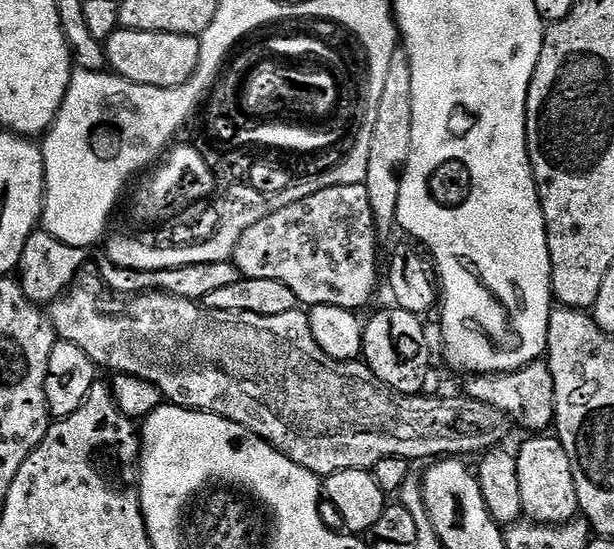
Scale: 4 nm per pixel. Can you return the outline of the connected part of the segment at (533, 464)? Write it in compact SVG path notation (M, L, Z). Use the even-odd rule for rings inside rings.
M541 433L536 437L529 437L529 440L527 440L521 448L516 448L515 454L517 456L517 464L519 465L519 490L521 496L523 496L523 509L525 510L525 515L528 516L532 522L560 525L562 523L570 523L572 519L578 518L581 506L579 505L579 493L575 493L575 477L571 473L571 457L567 457L567 449L563 449L560 439L556 437L550 437L550 439L548 439L549 437L548 434Z

